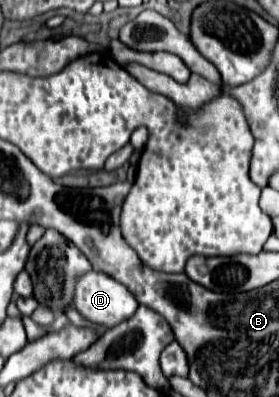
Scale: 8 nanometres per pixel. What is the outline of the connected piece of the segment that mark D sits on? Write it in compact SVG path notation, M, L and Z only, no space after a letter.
M91 271L77 281L75 309L87 319L103 327L115 327L129 319L139 303L129 289L105 273Z

